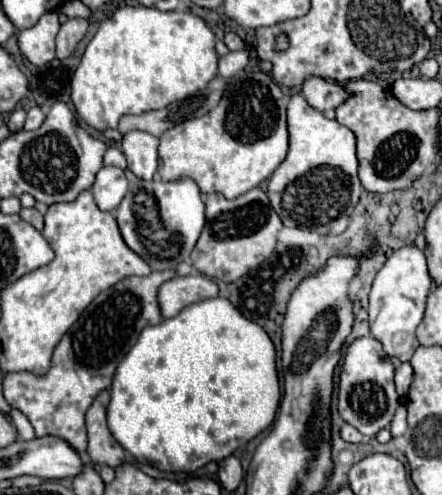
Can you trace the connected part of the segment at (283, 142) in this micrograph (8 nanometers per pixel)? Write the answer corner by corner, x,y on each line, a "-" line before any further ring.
258,66
252,70
228,78
226,90
222,100
216,108
200,118
192,118
186,122
176,124
174,128
166,130
160,136
158,148
158,174
162,180
176,180
176,178
192,178
200,186
204,194
218,192
226,198
236,198
250,188
258,186
266,180
276,166
286,158
288,152
288,128
286,128
286,102
280,86
274,82
272,74
264,72

